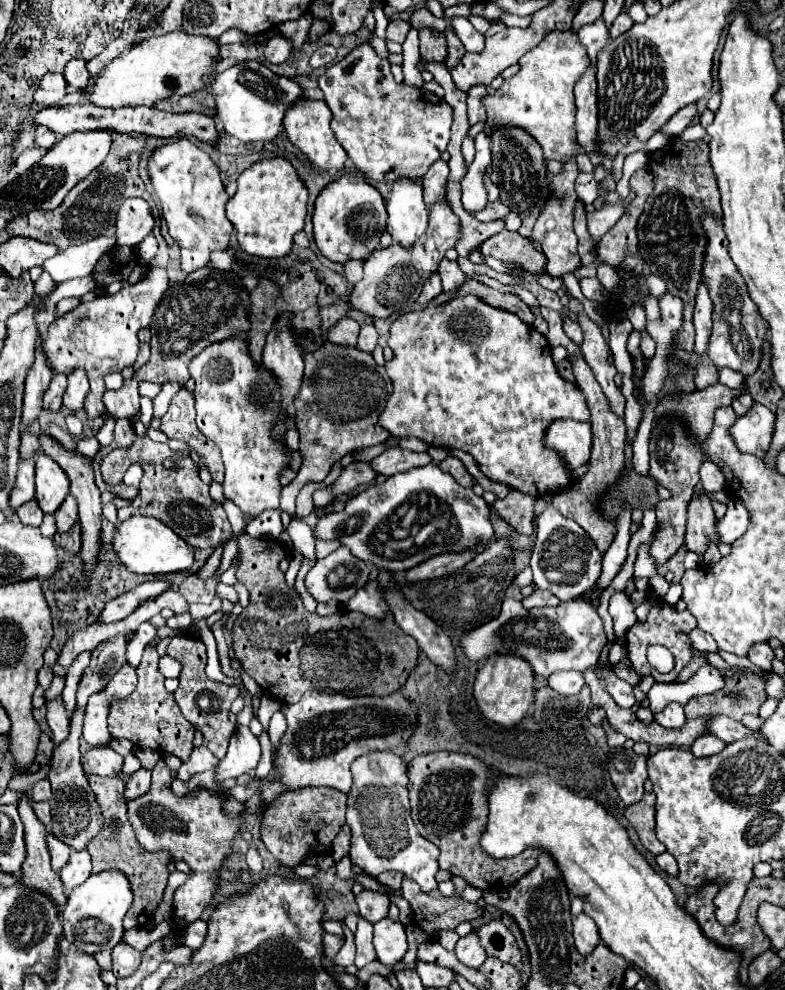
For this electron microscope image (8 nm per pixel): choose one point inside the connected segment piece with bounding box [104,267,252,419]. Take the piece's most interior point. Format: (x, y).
(209, 305)

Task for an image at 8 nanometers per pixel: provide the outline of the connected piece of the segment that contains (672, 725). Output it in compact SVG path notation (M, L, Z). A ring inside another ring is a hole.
M670 703L668 709L666 709L668 717L654 717L662 727L666 729L680 729L686 719L684 719L684 707L680 703Z

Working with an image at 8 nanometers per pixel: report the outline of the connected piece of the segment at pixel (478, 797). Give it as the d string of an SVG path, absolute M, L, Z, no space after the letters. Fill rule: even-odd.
M448 751L416 757L408 765L412 819L418 831L440 849L440 869L466 879L472 887L482 891L512 887L536 867L538 857L536 847L528 847L520 855L506 859L488 857L488 853L480 849L480 833L484 833L488 819L488 797L500 775L502 773L494 765L488 765L474 755Z

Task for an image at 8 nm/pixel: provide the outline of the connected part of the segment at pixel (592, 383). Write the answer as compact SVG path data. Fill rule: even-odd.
M582 353L576 355L568 355L568 361L572 363L572 373L576 379L576 385L580 387L580 391L586 397L586 405L590 409L590 425L592 425L592 457L588 461L588 471L570 487L566 487L564 491L560 491L554 497L554 507L564 515L570 517L574 521L578 521L578 525L594 539L596 547L606 553L606 549L610 547L612 539L614 539L614 527L610 523L606 523L596 511L594 511L594 503L596 499L618 479L622 465L624 465L624 439L626 439L626 421L624 417L616 417L616 413L612 413L608 399L604 397L604 393L600 391L598 381L592 377L592 369L588 369L586 361L582 359Z

